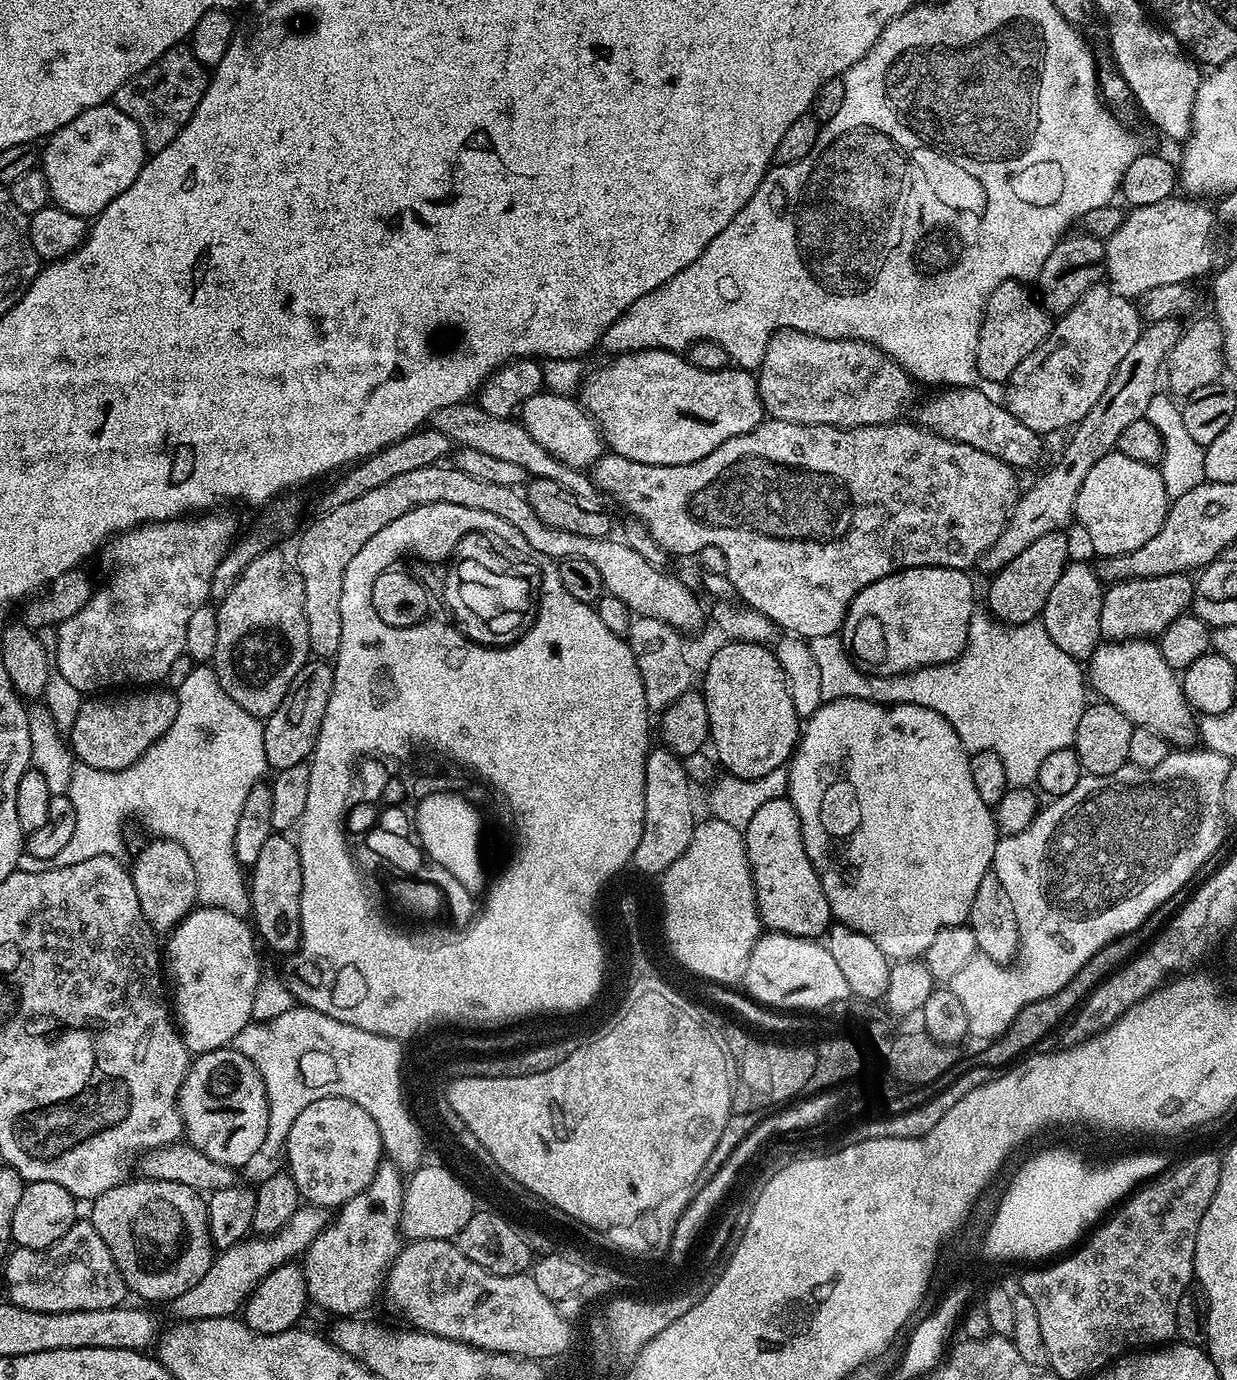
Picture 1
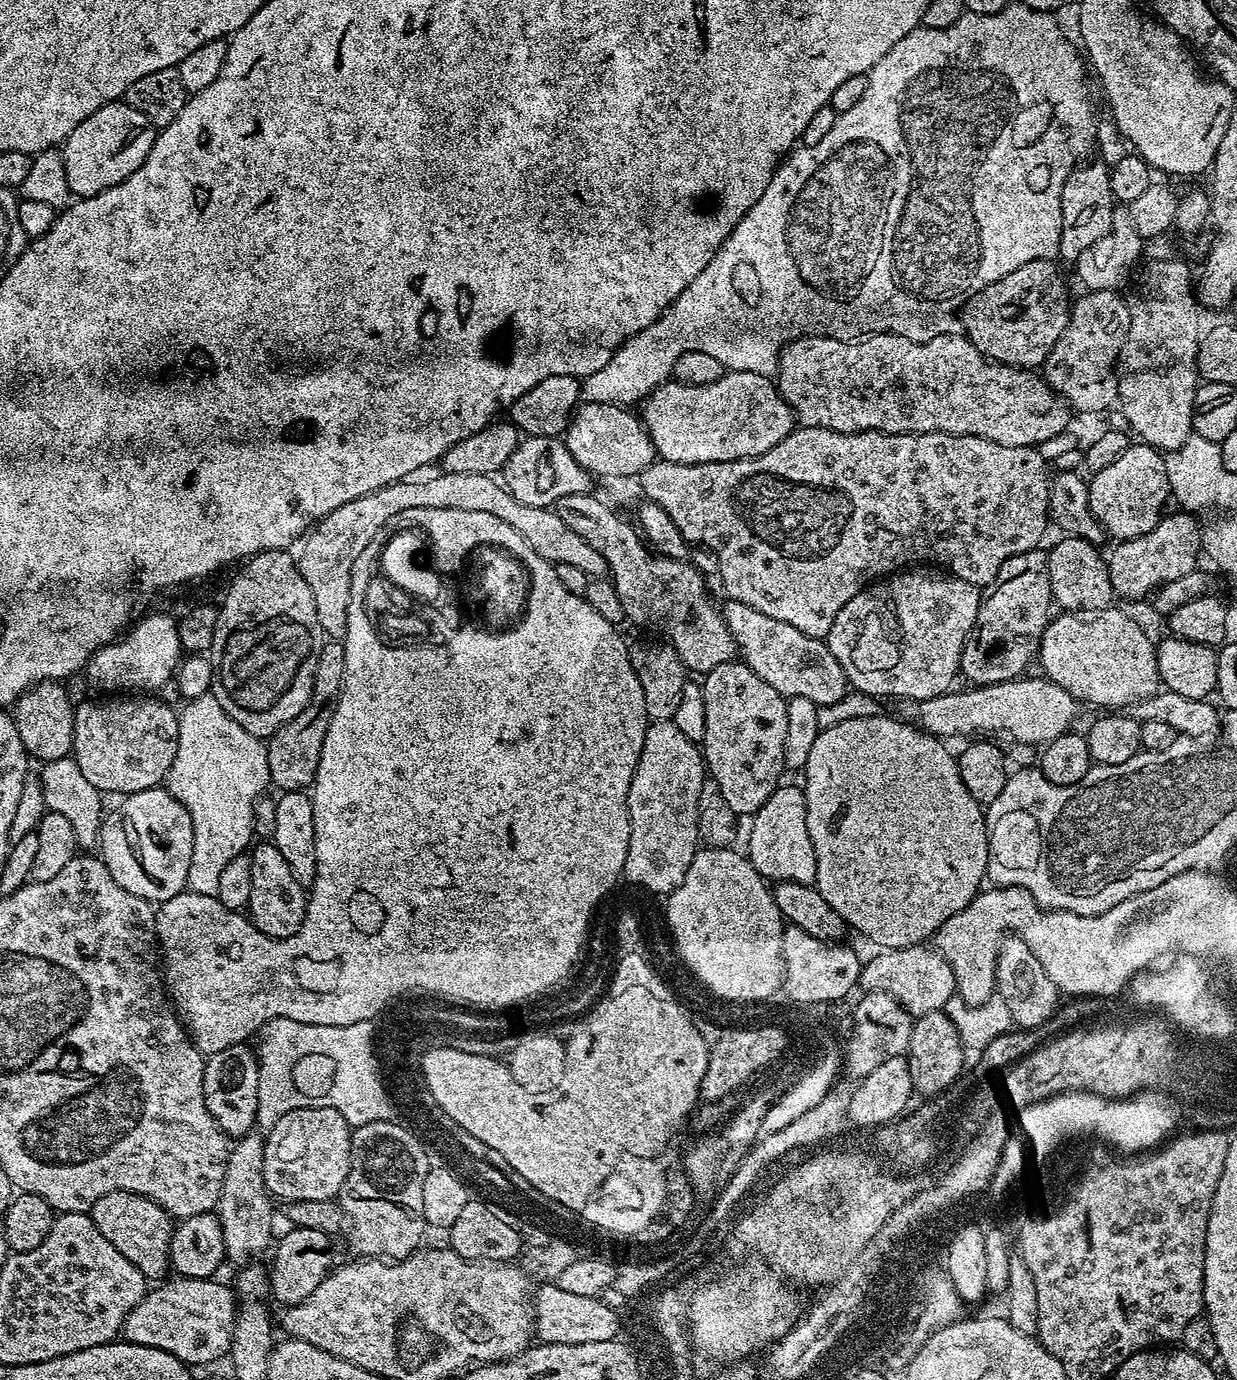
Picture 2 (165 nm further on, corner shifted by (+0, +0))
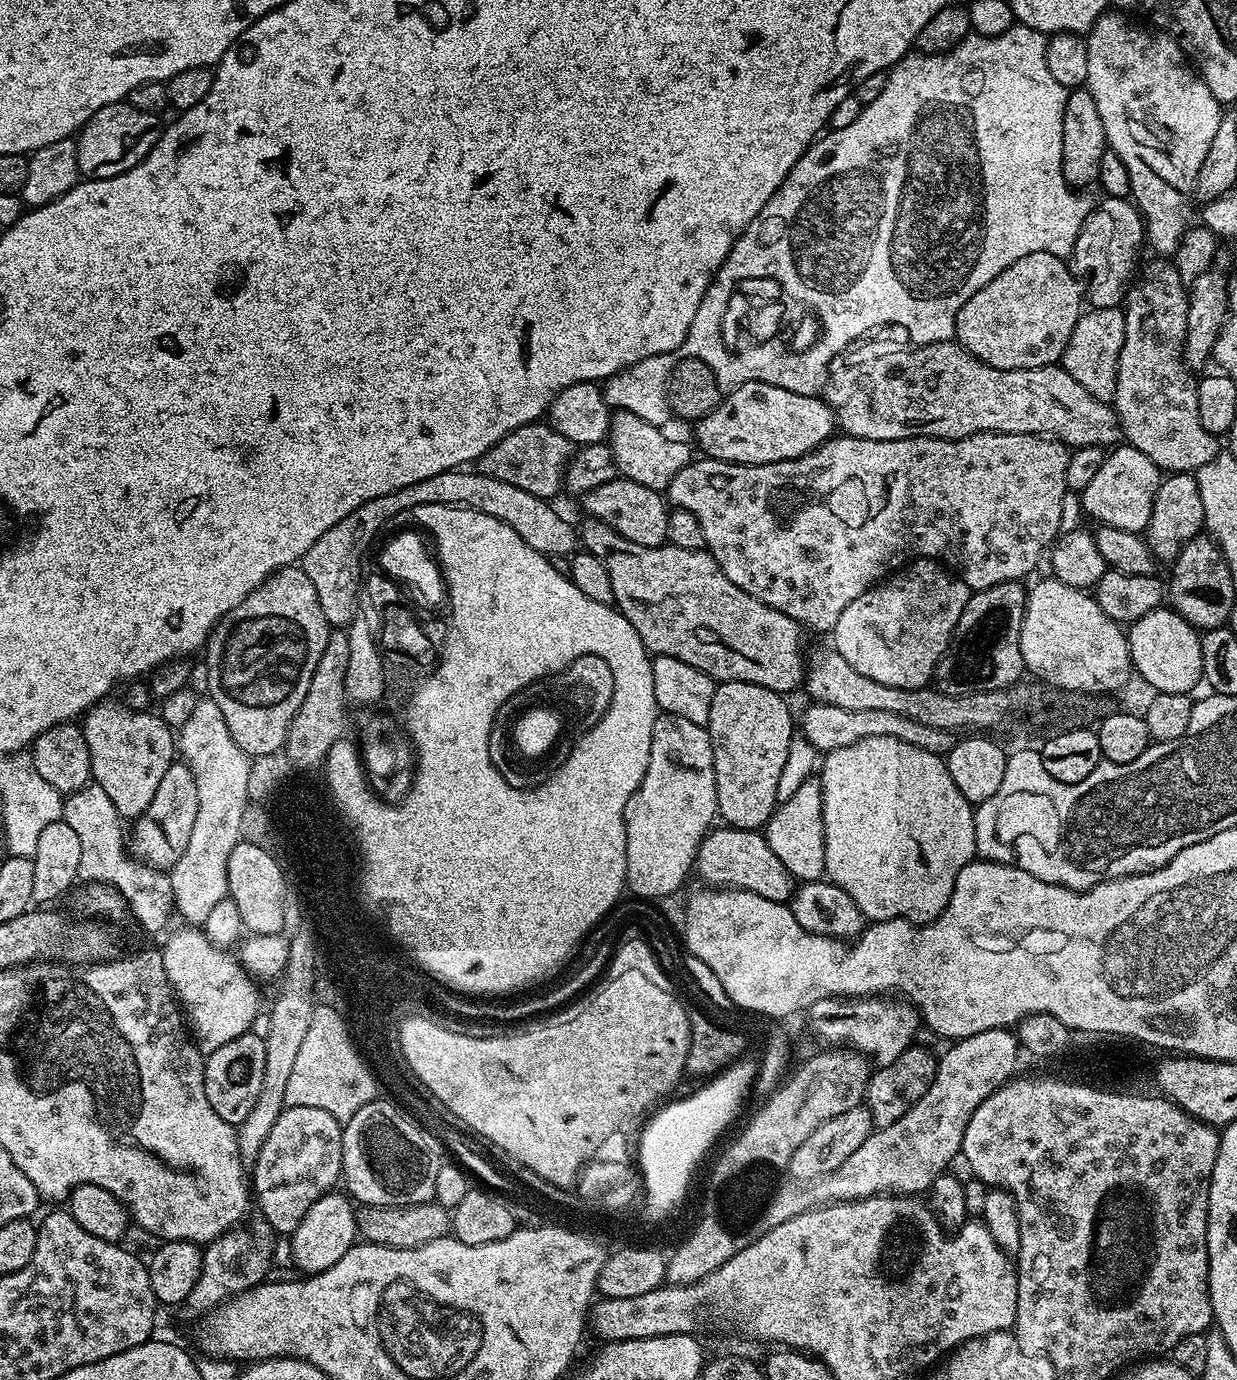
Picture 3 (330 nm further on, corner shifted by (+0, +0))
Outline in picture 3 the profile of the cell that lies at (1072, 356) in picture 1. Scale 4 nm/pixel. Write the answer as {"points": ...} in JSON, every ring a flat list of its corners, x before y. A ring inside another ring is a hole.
{"points":[[1119,307,1092,308,1081,314,1070,334,1070,342,1066,342,1062,366,1070,374,1070,378,1074,378,1074,382,1081,386,1086,386,1086,390,1090,390,1094,398,1109,402,1116,399,1118,358,1122,354,1125,330,1124,313]]}

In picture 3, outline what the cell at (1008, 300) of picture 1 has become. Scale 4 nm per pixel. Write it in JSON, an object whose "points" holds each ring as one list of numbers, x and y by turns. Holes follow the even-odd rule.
{"points":[[1049,252,1018,258,958,310,956,335,961,348,1002,370,1041,368,1057,363,1082,314,1079,282,1063,259]]}

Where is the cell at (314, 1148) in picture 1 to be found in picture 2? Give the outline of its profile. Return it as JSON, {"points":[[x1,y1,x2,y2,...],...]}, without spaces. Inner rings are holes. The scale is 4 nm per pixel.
{"points":[[299,1108,298,1110,290,1110,284,1116,278,1118,278,1122,263,1137,264,1139,264,1157,262,1158,262,1178,267,1188,267,1193,272,1198,281,1199,282,1202,293,1204,294,1202,311,1202,318,1198,326,1198,327,1200,335,1200,339,1197,342,1186,346,1182,346,1178,352,1169,352,1133,353,1125,349,1124,345,1116,336,1108]]}

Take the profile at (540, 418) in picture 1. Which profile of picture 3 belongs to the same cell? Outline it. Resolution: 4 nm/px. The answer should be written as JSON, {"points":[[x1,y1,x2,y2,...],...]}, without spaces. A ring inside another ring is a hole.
{"points":[[623,410,613,411,606,443,614,454,617,473,623,479,633,480,642,486,653,488,655,492,663,493,674,478,674,474,678,474,678,470,692,463,693,445,683,444,680,440,671,440,666,433,659,432,654,425,652,420,644,420,641,416]]}

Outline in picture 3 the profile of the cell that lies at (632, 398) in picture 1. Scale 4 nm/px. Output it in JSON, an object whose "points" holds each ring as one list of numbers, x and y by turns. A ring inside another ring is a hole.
{"points":[[753,380,731,389,714,411,695,421,694,424,697,440,695,443,698,448,700,443,700,448,704,451,701,453,713,460,728,460,732,464,773,464,805,456,833,439,836,427,836,417,832,414,832,408,824,403,819,395,794,394,794,390,782,390,782,386]]}

